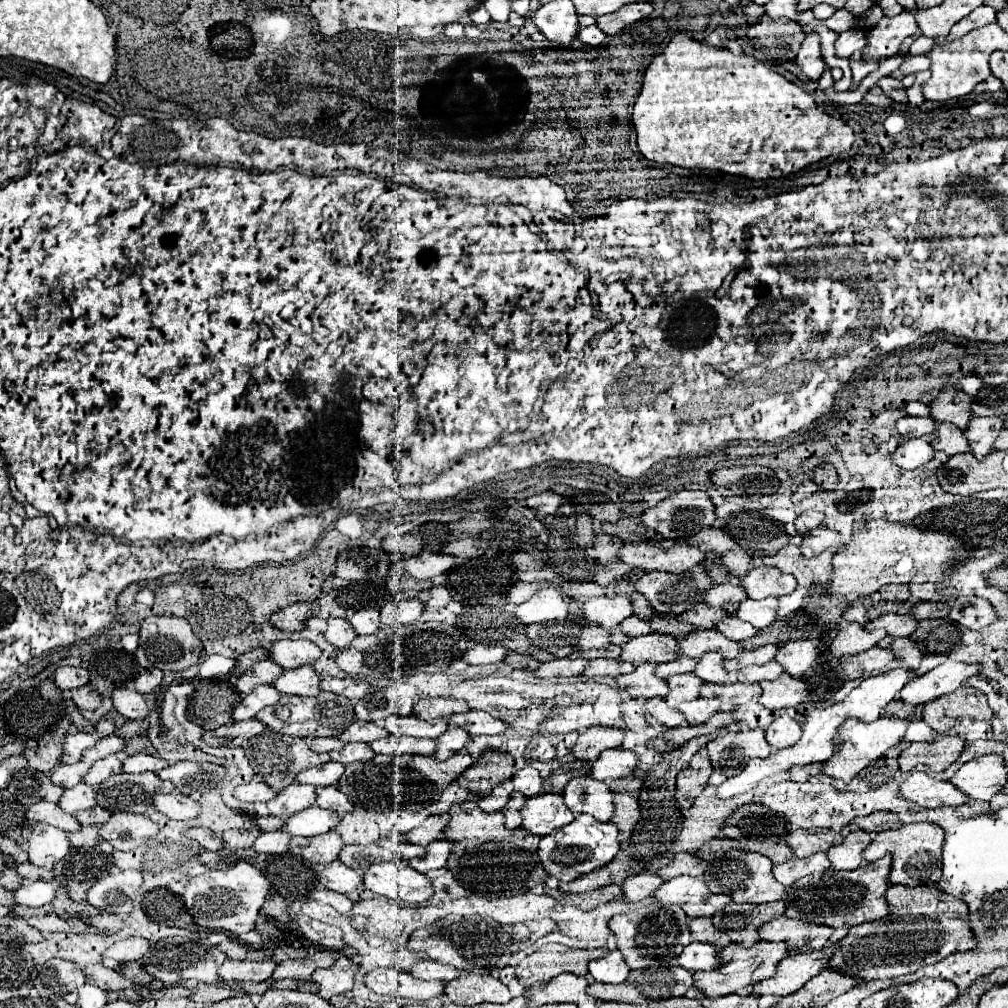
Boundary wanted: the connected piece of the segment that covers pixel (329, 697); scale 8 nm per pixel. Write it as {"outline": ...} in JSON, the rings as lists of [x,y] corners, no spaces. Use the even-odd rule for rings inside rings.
{"outline":[[[320,691],[316,697],[282,695],[276,705],[258,711],[256,719],[268,725],[270,729],[290,737],[336,737],[354,721],[354,707],[342,695],[328,691]]]}

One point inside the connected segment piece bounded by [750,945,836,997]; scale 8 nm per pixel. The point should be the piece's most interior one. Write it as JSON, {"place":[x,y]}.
{"place":[793,971]}

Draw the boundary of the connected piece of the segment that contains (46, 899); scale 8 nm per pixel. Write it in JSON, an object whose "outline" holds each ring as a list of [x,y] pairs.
{"outline":[[[24,879],[22,885],[14,891],[16,905],[26,905],[26,907],[46,907],[52,903],[54,895],[56,889],[52,883],[30,881],[30,879]]]}

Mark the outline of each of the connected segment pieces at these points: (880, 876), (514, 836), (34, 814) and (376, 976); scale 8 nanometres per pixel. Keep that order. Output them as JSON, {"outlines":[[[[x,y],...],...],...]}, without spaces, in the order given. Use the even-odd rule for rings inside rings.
{"outlines":[[[[890,855],[874,861],[860,865],[854,871],[826,871],[822,875],[808,875],[794,885],[788,887],[784,901],[786,901],[786,917],[816,923],[816,925],[826,925],[826,927],[854,927],[866,921],[882,919],[886,917],[886,899],[882,899],[882,893],[888,889],[886,885],[886,875],[890,873]]],[[[465,800],[452,805],[448,815],[450,821],[444,829],[444,839],[452,843],[452,853],[446,867],[462,887],[470,889],[478,897],[492,899],[516,895],[546,881],[548,875],[542,873],[542,865],[538,863],[536,835],[530,835],[530,831],[524,829],[506,829],[502,813],[484,813],[477,801]]],[[[34,803],[27,810],[26,819],[30,821],[31,827],[34,823],[48,823],[62,831],[80,829],[80,823],[72,815],[64,813],[56,803]]],[[[372,969],[364,975],[364,985],[380,995],[408,997],[416,1001],[426,1001],[438,997],[444,987],[440,981],[422,981],[414,979],[410,973],[398,969]]]]}

